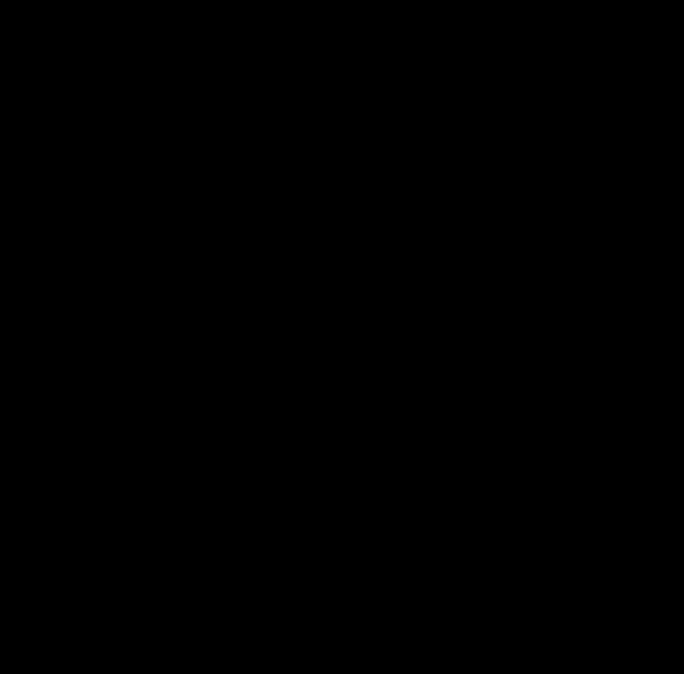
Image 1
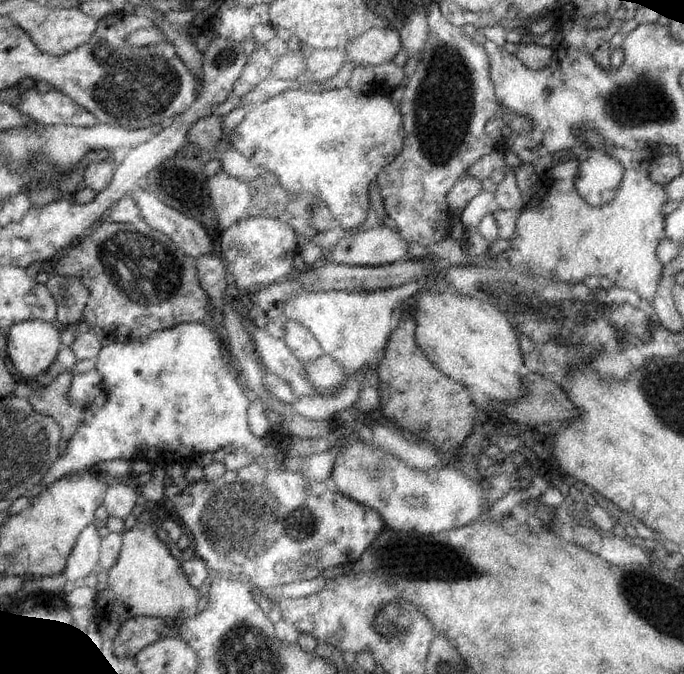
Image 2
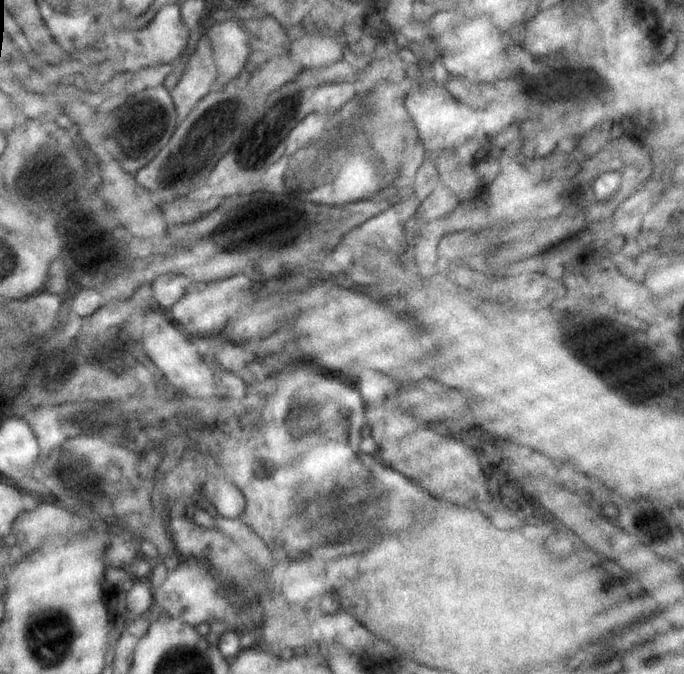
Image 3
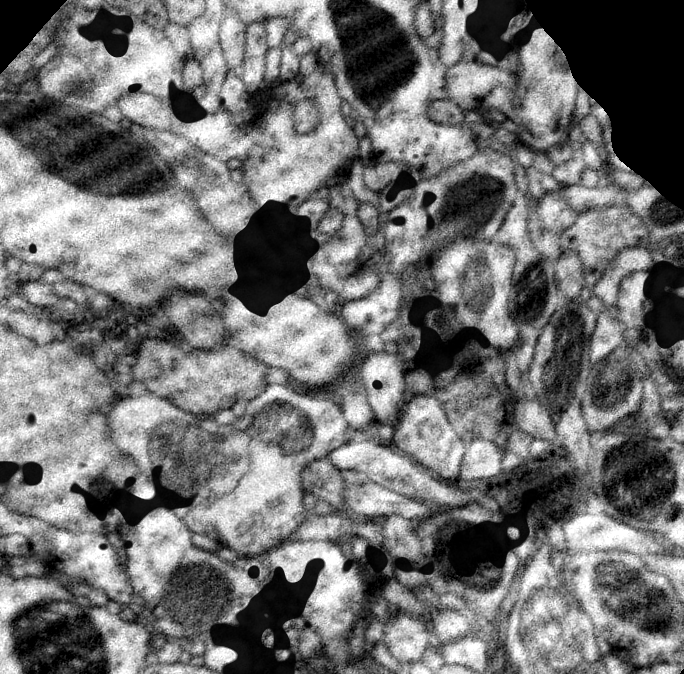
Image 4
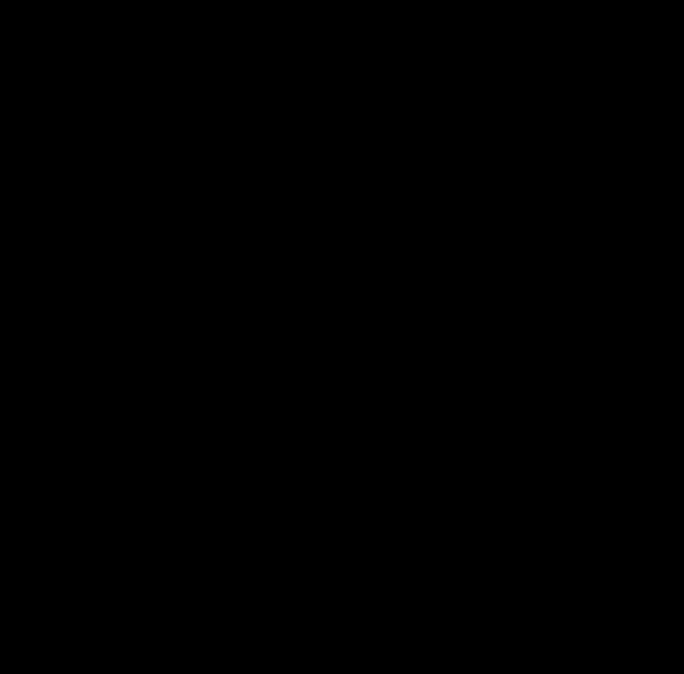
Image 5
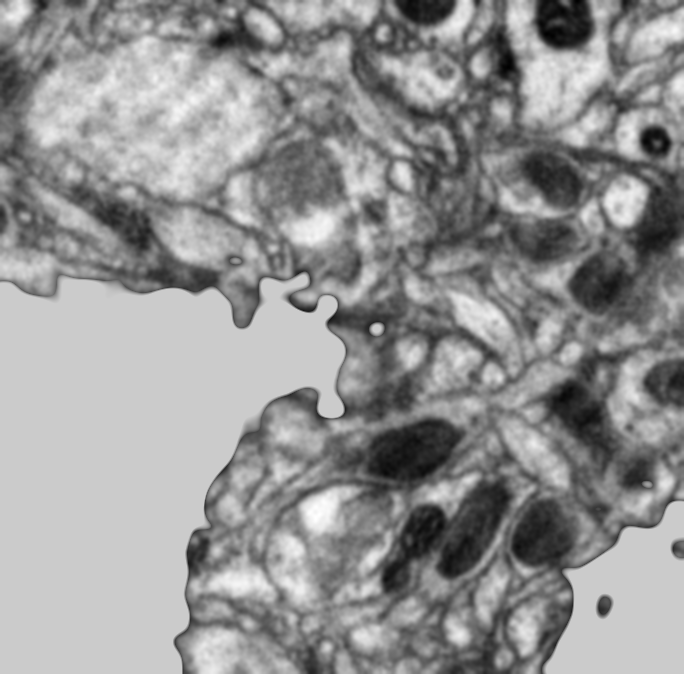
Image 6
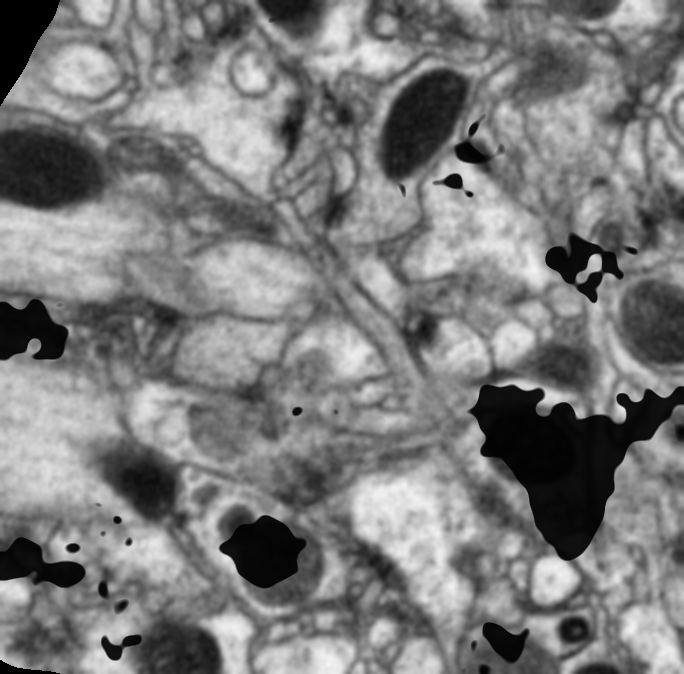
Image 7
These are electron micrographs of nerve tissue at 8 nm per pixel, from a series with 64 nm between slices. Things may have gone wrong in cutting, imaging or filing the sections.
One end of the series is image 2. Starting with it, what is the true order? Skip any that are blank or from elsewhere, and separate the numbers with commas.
2, 7, 4, 3, 6

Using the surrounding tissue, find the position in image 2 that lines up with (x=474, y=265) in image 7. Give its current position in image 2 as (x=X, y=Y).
(x=307, y=171)

